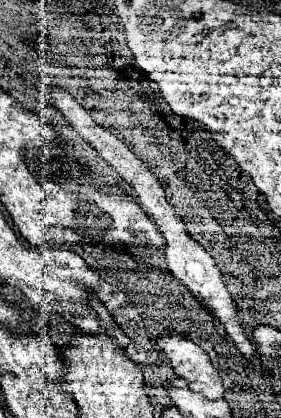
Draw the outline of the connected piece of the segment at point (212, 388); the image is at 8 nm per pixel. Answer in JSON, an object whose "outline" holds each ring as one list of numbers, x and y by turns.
{"outline":[[178,334,160,336,156,344,158,350,170,360,176,376,186,380,192,392,200,392,208,400,222,398,222,380,212,362,208,362,208,354,200,346,194,346,192,340,186,340]]}

